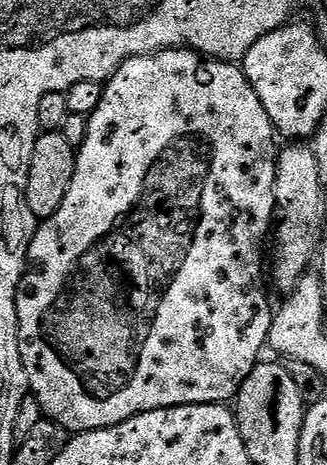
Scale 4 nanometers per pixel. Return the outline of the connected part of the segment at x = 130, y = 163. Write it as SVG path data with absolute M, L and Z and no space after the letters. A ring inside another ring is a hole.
M177 48L174 50L160 50L157 54L143 54L126 60L114 72L114 76L103 83L101 103L94 108L92 114L87 115L88 127L84 133L84 143L76 152L76 167L74 180L70 180L70 188L66 192L66 200L54 212L54 216L43 219L37 225L36 234L28 246L28 265L24 271L24 279L16 290L16 339L20 342L20 359L24 365L24 374L28 378L28 390L36 397L40 410L49 422L56 422L63 430L79 432L81 430L97 430L110 428L114 424L122 424L122 420L130 420L142 412L154 412L171 406L193 406L194 404L228 404L235 399L241 384L250 376L250 372L261 361L263 350L268 346L268 333L272 327L274 306L268 303L268 294L264 291L266 282L266 262L264 266L264 241L269 241L270 231L276 218L276 164L278 161L278 135L272 127L270 116L266 116L266 108L262 108L262 100L258 100L258 92L246 80L243 69L231 62L221 62L219 58L210 58L196 53L195 50Z

